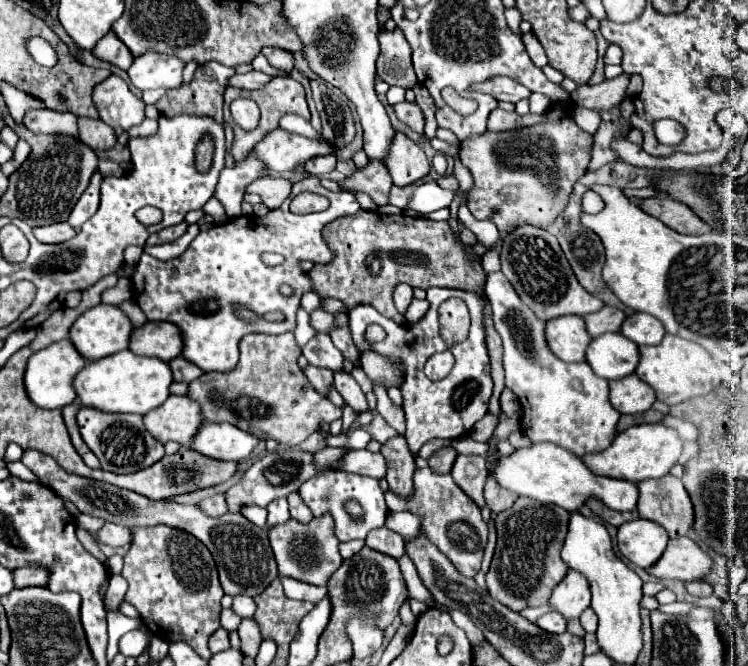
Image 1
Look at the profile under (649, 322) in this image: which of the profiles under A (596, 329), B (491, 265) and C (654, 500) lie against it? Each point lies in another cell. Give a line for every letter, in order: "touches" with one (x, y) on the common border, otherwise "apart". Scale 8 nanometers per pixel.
A: touches (622, 323)
B: apart
C: apart

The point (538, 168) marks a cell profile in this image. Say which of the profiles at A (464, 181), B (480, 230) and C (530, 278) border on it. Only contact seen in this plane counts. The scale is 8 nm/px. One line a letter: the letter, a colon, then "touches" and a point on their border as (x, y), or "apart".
A: touches (468, 171)
B: touches (484, 220)
C: touches (517, 227)

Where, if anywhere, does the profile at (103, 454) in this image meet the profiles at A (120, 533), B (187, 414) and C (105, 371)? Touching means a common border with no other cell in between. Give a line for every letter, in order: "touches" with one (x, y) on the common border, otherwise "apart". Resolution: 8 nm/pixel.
A: apart
B: touches (149, 431)
C: touches (108, 411)

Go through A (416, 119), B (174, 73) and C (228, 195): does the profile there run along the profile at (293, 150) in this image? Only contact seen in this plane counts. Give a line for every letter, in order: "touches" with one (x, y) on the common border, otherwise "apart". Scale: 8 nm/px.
A: apart
B: apart
C: touches (261, 159)

